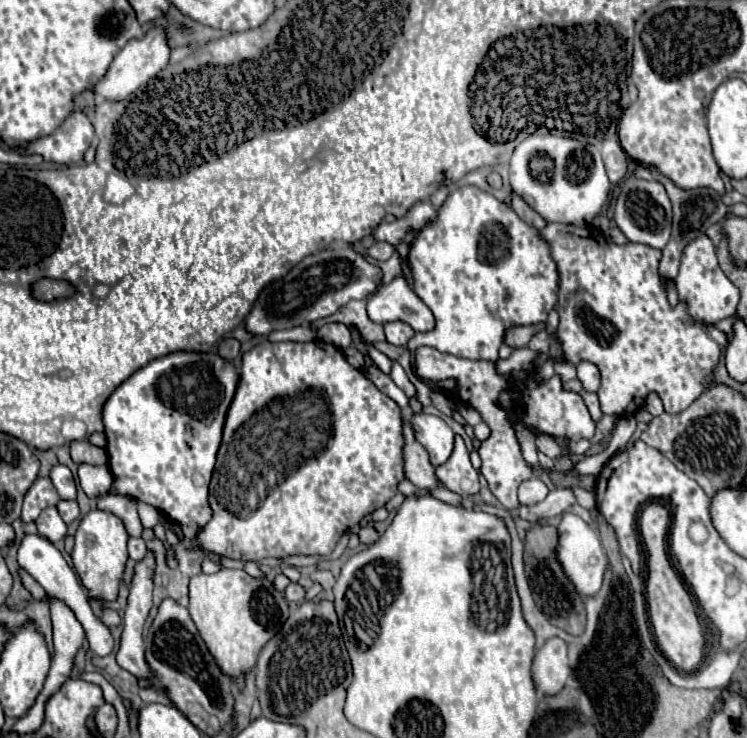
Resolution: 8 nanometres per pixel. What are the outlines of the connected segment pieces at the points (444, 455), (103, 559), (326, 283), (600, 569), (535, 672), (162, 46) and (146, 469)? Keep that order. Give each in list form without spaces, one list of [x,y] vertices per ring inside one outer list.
[[[416,413],[416,415],[412,415],[410,425],[414,429],[416,439],[428,451],[430,463],[434,467],[446,463],[446,459],[450,457],[450,451],[454,447],[454,431],[448,427],[448,423],[436,415]]]
[[[94,509],[86,513],[78,525],[76,531],[76,543],[74,543],[74,569],[82,579],[82,585],[90,591],[92,597],[98,597],[102,601],[114,601],[118,597],[118,585],[124,573],[124,565],[128,561],[128,531],[120,517],[114,513],[106,513],[100,509]]]
[[[334,243],[324,251],[308,255],[282,279],[266,285],[254,301],[250,313],[244,317],[244,329],[254,337],[268,337],[272,331],[294,329],[298,325],[330,317],[348,301],[368,297],[380,283],[380,277],[382,271],[370,265],[364,255],[354,253],[344,243]]]
[[[564,513],[562,521],[558,523],[556,555],[558,555],[558,561],[562,563],[562,571],[566,571],[566,577],[570,579],[570,583],[574,583],[574,589],[578,591],[578,595],[594,597],[600,591],[608,559],[602,549],[598,531],[594,531],[584,519],[580,519],[574,513]]]
[[[558,637],[548,639],[542,649],[536,651],[532,661],[532,679],[540,695],[558,695],[570,675],[566,657],[566,643]]]
[[[152,29],[142,39],[132,39],[130,43],[124,45],[124,49],[120,49],[120,53],[114,57],[110,69],[92,87],[92,91],[96,97],[110,99],[110,101],[122,101],[128,95],[132,95],[138,87],[144,87],[148,83],[148,79],[152,79],[158,71],[162,71],[168,65],[168,57],[170,57],[170,49],[164,41],[164,31]]]
[[[186,351],[170,353],[170,355],[164,355],[164,357],[158,357],[158,359],[150,361],[148,365],[144,365],[142,369],[138,369],[132,377],[128,377],[110,395],[110,399],[104,405],[104,413],[102,413],[104,427],[106,427],[106,439],[108,439],[106,451],[108,451],[108,457],[110,457],[110,471],[114,475],[114,483],[112,483],[110,493],[130,495],[134,499],[140,499],[144,503],[150,503],[150,505],[154,505],[158,511],[162,511],[166,517],[170,517],[176,523],[182,523],[182,525],[194,523],[194,525],[202,527],[210,519],[210,515],[212,515],[212,511],[208,507],[208,483],[210,483],[210,477],[212,477],[214,463],[216,463],[216,451],[218,451],[218,445],[220,445],[220,439],[222,439],[224,415],[226,415],[226,409],[228,409],[232,397],[234,397],[236,383],[238,383],[238,373],[236,373],[234,365],[230,361],[222,359],[216,351],[210,351],[210,353],[186,353]]]

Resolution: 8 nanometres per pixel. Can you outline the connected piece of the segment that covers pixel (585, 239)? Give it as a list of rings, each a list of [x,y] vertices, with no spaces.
[[[550,223],[546,229],[542,229],[542,237],[552,245],[552,257],[560,273],[558,337],[564,349],[564,357],[574,365],[580,361],[590,361],[600,369],[602,385],[598,399],[604,415],[632,415],[644,407],[644,401],[652,391],[660,395],[664,411],[668,415],[676,415],[690,407],[690,403],[694,403],[712,387],[716,365],[730,337],[716,325],[694,319],[688,313],[688,305],[672,307],[668,303],[666,289],[658,277],[661,250],[640,243],[608,243],[604,241],[602,233],[592,227],[580,229],[560,223]]]

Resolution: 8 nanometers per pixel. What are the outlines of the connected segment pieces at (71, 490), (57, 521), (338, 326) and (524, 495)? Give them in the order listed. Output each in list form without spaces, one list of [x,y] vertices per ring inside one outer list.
[[[54,465],[50,471],[50,479],[60,499],[76,499],[76,481],[66,465]]]
[[[56,507],[44,509],[40,513],[40,517],[36,519],[36,527],[38,527],[38,533],[42,537],[46,537],[48,541],[52,541],[52,543],[56,543],[56,541],[60,541],[60,539],[66,537],[66,523],[58,515]]]
[[[330,323],[330,325],[320,327],[318,329],[318,337],[322,341],[326,341],[326,343],[332,343],[332,345],[340,347],[340,349],[350,347],[350,339],[352,339],[350,331],[342,323]]]
[[[534,477],[534,479],[528,479],[520,485],[518,489],[518,501],[522,505],[534,505],[534,503],[540,503],[542,499],[546,499],[548,495],[548,487],[542,479]]]

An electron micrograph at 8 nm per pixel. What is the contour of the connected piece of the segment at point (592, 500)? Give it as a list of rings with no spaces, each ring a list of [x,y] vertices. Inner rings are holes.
[[[573,487],[574,495],[577,503],[585,508],[593,509],[596,507],[596,495],[595,492],[581,489],[579,487]]]

